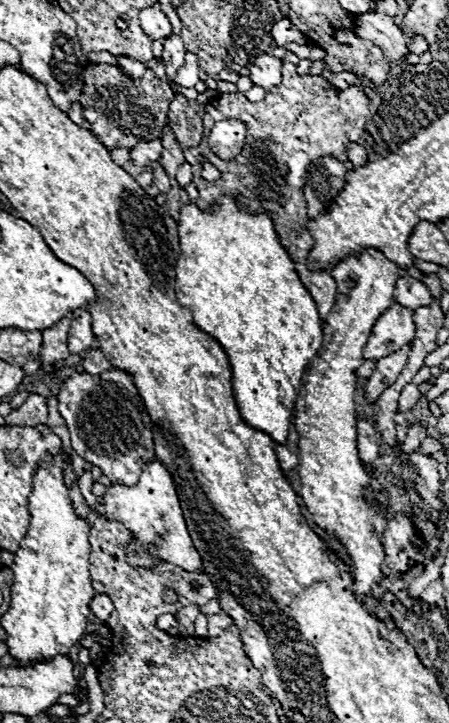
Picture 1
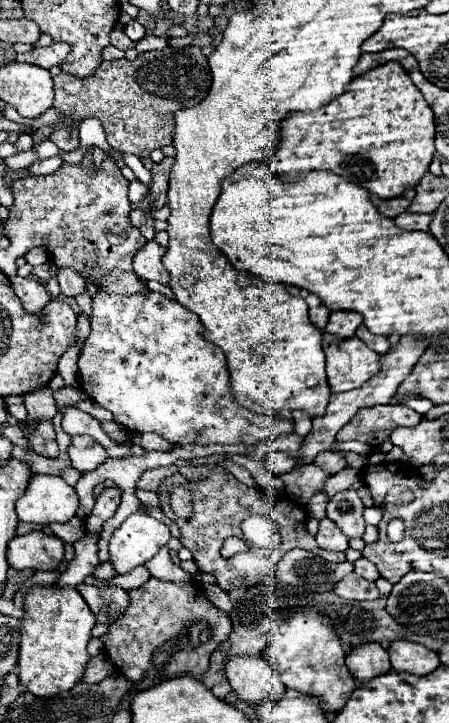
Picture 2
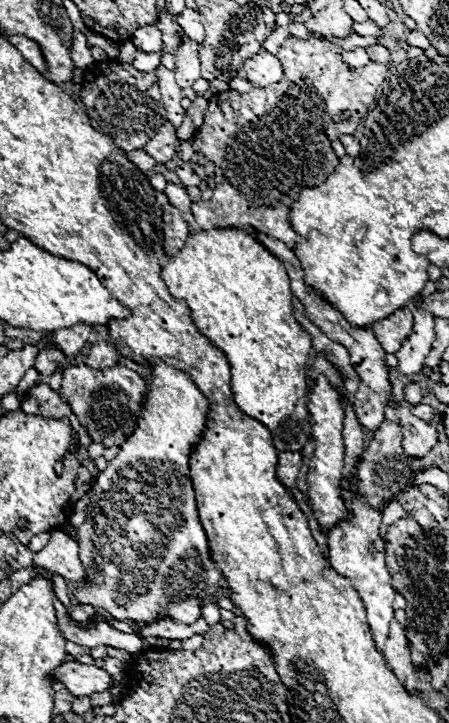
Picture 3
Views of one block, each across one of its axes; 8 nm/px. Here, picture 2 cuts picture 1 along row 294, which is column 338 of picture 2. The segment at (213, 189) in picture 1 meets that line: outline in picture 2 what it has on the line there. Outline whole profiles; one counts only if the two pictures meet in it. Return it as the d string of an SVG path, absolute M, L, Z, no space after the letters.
M332 312L326 332L350 338L350 336L354 336L354 332L360 324L362 324L362 316L356 312Z

